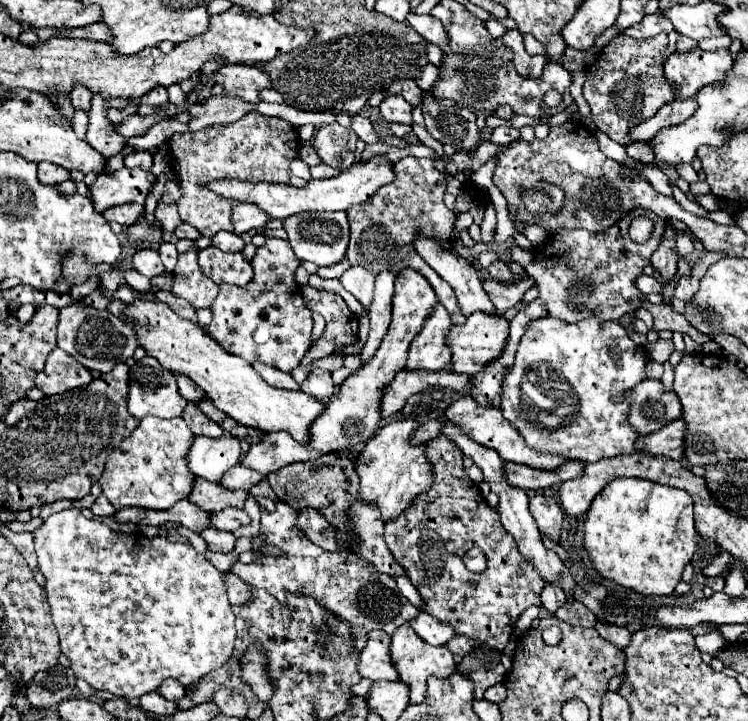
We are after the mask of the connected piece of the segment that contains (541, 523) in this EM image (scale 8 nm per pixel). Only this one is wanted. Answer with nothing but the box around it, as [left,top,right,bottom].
[530,495,564,539]

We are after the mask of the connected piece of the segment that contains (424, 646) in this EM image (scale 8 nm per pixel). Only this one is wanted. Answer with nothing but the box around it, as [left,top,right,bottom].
[390,623,456,703]

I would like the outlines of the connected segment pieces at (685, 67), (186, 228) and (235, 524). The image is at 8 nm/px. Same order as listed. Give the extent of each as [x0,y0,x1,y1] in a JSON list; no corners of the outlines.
[[664,49,732,99],[174,223,200,241],[210,507,250,531]]

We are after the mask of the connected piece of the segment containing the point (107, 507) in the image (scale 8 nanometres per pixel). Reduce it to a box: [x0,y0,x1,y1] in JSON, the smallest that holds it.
[90,495,116,517]

